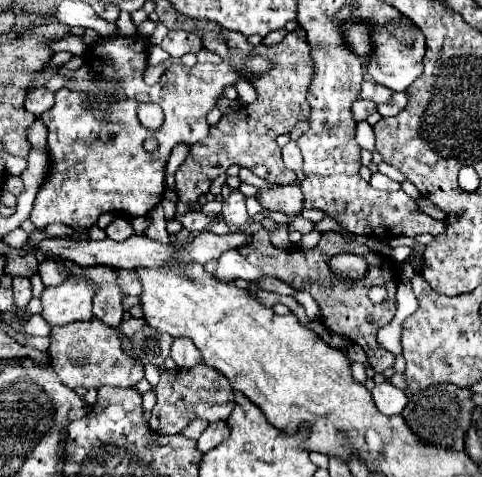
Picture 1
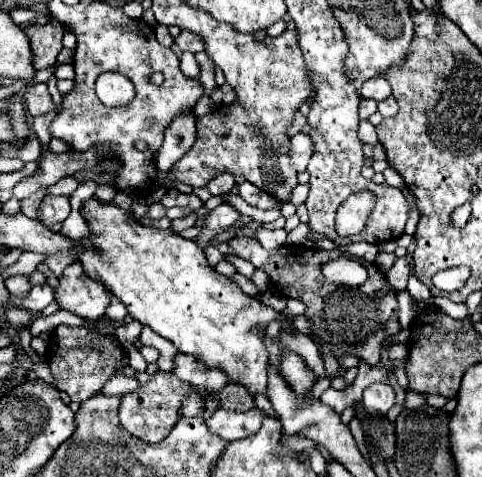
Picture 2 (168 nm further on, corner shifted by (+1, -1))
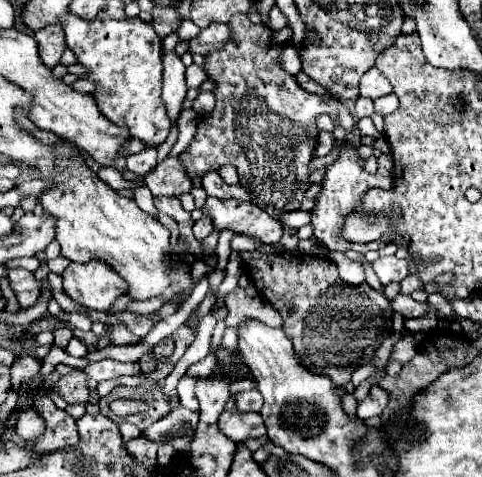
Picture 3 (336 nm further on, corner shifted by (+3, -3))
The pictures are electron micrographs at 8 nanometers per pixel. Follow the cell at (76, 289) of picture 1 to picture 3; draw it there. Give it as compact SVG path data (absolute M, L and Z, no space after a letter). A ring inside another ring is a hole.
M90 261L84 265L70 263L62 273L62 279L64 291L70 299L96 311L108 311L110 305L124 295L122 289L126 289L122 279L100 261Z

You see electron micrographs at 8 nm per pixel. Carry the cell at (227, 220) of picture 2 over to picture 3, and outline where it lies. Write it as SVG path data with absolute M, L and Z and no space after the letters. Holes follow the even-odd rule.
M202 217L202 219L198 219L198 221L194 223L194 237L200 239L200 241L206 239L212 231L214 231L214 225L212 225L210 217Z

